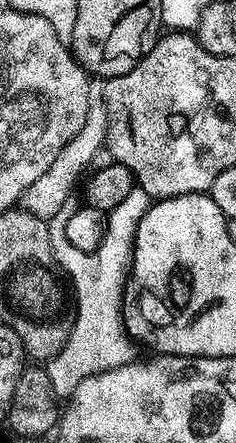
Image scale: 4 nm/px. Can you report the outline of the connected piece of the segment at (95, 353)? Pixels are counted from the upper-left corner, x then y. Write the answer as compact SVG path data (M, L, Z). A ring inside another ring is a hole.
M89 90L86 121L82 129L78 129L76 136L66 141L66 145L62 145L58 157L50 161L50 169L46 169L46 173L42 173L42 177L38 177L38 181L34 181L34 185L30 185L30 189L22 193L19 201L19 206L23 210L34 213L34 217L51 221L52 245L59 249L58 262L66 272L70 283L72 278L71 286L74 288L72 332L63 349L46 363L50 385L54 385L56 394L60 397L72 396L86 377L121 367L137 358L136 347L132 344L127 329L124 328L124 319L120 316L120 310L124 307L124 282L129 282L130 279L132 242L136 240L136 227L150 206L149 195L139 185L133 186L132 191L126 193L126 198L112 211L107 212L104 240L100 242L96 251L79 251L68 246L64 232L68 220L67 214L62 213L56 220L52 220L67 205L68 198L71 197L72 190L80 179L80 174L82 179L85 172L93 166L92 158L105 146L107 129L108 118L104 108L103 90Z

